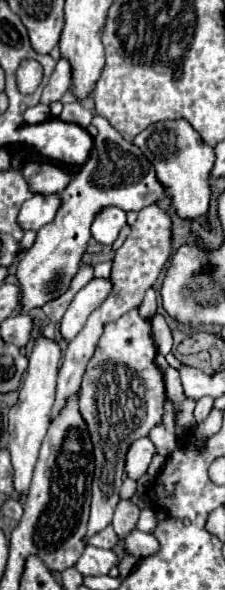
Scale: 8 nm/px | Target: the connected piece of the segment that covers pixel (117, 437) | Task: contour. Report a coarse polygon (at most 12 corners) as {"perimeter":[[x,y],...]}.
{"perimeter":[[139,308],[103,326],[79,412],[93,454],[87,538],[111,524],[129,446],[165,378]]}

